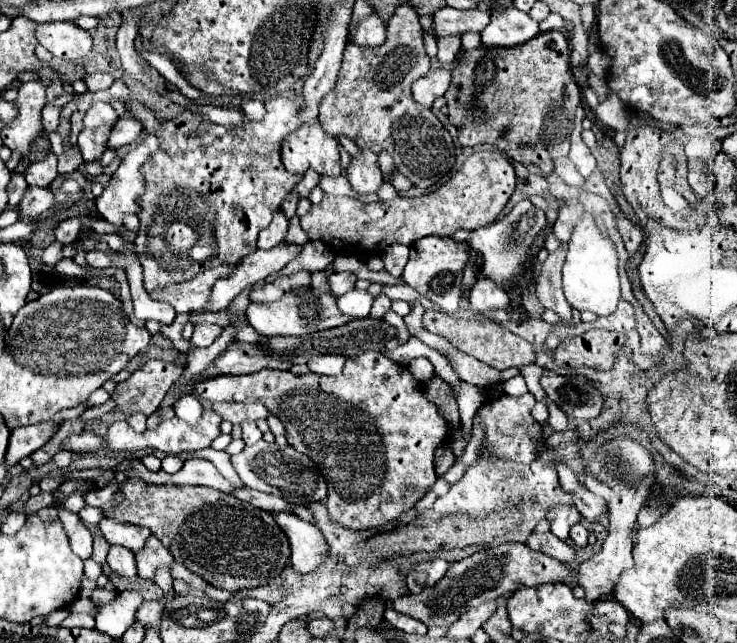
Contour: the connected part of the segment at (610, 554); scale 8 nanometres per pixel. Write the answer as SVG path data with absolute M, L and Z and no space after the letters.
M609 533L599 553L583 561L577 573L577 583L585 589L585 601L595 603L601 595L609 595L623 569L633 565L631 537L615 537Z

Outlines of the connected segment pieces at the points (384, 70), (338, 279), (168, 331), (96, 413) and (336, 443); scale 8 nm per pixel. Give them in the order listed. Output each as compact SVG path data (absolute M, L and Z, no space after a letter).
M401 5L387 25L387 41L377 49L359 49L349 43L343 53L343 65L333 91L319 105L319 121L336 139L347 135L365 141L365 147L379 153L387 149L397 169L411 179L415 187L431 187L441 173L455 165L453 141L449 131L439 123L429 107L413 99L411 85L429 71L429 55L423 47L423 29L417 13L409 5Z
M331 273L329 275L331 293L335 293L337 297L347 293L351 287L355 287L355 283L357 283L357 277L353 273Z
M177 315L177 319L173 321L173 325L161 325L161 335L171 339L175 343L175 349L187 353L191 349L195 349L189 341L183 341L181 337L181 331L183 331L183 325L189 321L189 315Z
M112 399L101 405L96 405L86 409L81 415L81 419L85 422L100 418L103 414L110 412L115 408L115 403Z
M367 351L367 353L359 353L359 355L355 355L355 357L347 357L347 363L345 363L345 369L343 369L343 373L341 375L335 375L335 377L327 377L327 375L315 375L315 373L307 373L307 375L293 375L291 371L275 371L275 369L263 369L263 371L257 371L257 373L251 373L251 375L223 375L223 377L213 377L213 379L207 379L207 381L199 381L197 385L195 385L195 395L197 397L201 397L201 399L205 399L205 401L209 401L209 403L215 403L215 401L237 401L237 403L263 403L267 409L269 409L269 413L271 415L275 415L283 425L285 425L285 431L287 431L287 441L289 441L289 445L293 447L293 449L297 449L299 453L303 453L303 455L307 455L307 457L311 457L317 465L319 465L319 469L321 469L321 473L323 473L323 477L325 477L325 481L327 481L327 485L329 485L329 497L327 497L327 509L329 509L329 515L339 523L339 525L345 525L345 527L351 527L351 529L359 529L359 531L363 531L363 529L379 529L379 527L383 527L383 525L387 525L389 521L397 521L399 517L401 517L401 513L405 513L405 511L409 511L409 509L413 509L415 505L417 505L417 501L419 499L423 499L423 495L433 487L433 483L437 481L437 475L435 475L435 467L433 467L433 459L435 459L435 449L447 439L447 433L449 433L449 425L447 425L447 421L441 417L441 413L439 413L439 409L435 407L435 403L431 403L425 395L423 395L423 383L421 381L417 381L413 375L411 375L411 371L405 367L405 365L399 365L399 363L395 363L395 361L391 361L391 359L387 359L383 353L377 353L377 351Z

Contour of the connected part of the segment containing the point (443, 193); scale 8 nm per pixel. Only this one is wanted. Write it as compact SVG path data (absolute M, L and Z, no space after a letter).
M477 151L467 161L463 167L437 191L429 195L419 195L419 197L395 197L393 201L377 201L377 203L361 203L351 197L335 197L335 195L323 195L323 201L319 205L311 205L309 213L301 217L301 227L309 235L311 241L323 241L329 247L353 247L353 249L363 249L363 251L381 251L393 243L399 245L413 245L415 241L437 235L437 237L449 237L459 229L473 231L477 227L493 223L509 197L515 191L515 171L513 165L505 159L503 153L499 151Z

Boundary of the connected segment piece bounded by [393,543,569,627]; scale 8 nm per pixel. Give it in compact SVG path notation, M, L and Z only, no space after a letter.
M503 543L499 547L473 553L449 567L445 577L433 585L423 589L421 593L413 595L401 595L393 601L393 609L409 615L413 619L423 621L427 627L443 627L451 625L459 619L459 615L469 609L471 605L479 605L487 599L495 599L507 593L517 591L519 587L535 587L541 583L555 583L569 579L567 565L555 561L553 557L547 557L545 553L531 551L523 543Z

